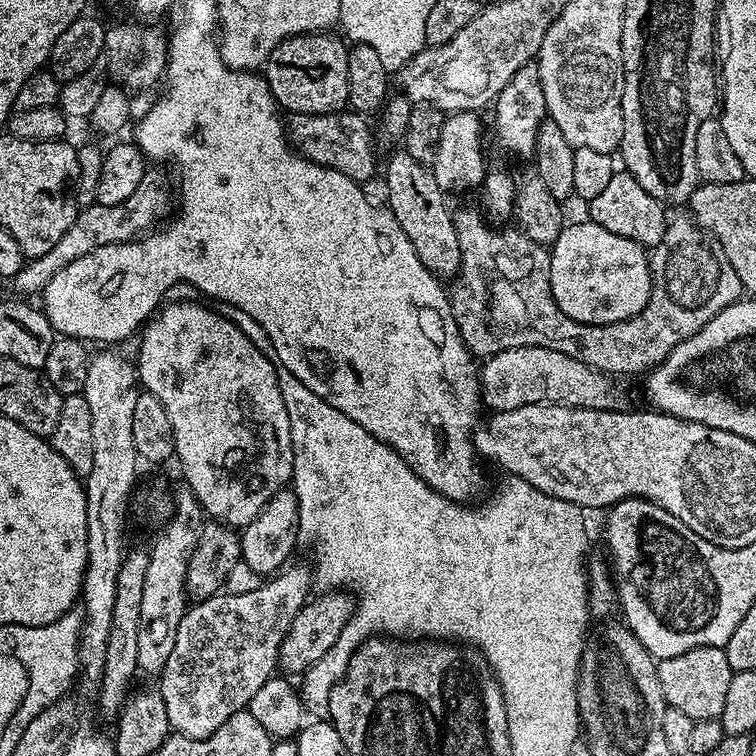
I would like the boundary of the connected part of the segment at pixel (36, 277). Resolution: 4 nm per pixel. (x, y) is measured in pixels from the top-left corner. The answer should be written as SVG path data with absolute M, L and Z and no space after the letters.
M152 170L145 171L138 190L134 190L134 194L130 194L130 198L126 198L121 204L106 206L94 203L89 208L79 209L70 230L66 230L66 234L58 238L57 244L50 250L46 250L46 254L31 257L25 263L24 269L15 276L14 284L20 292L43 293L46 282L50 282L50 278L54 278L54 274L58 274L62 266L70 266L70 262L102 246L122 244L125 240L137 239L141 234L155 229L169 215L167 212L168 184L164 181L163 174Z

